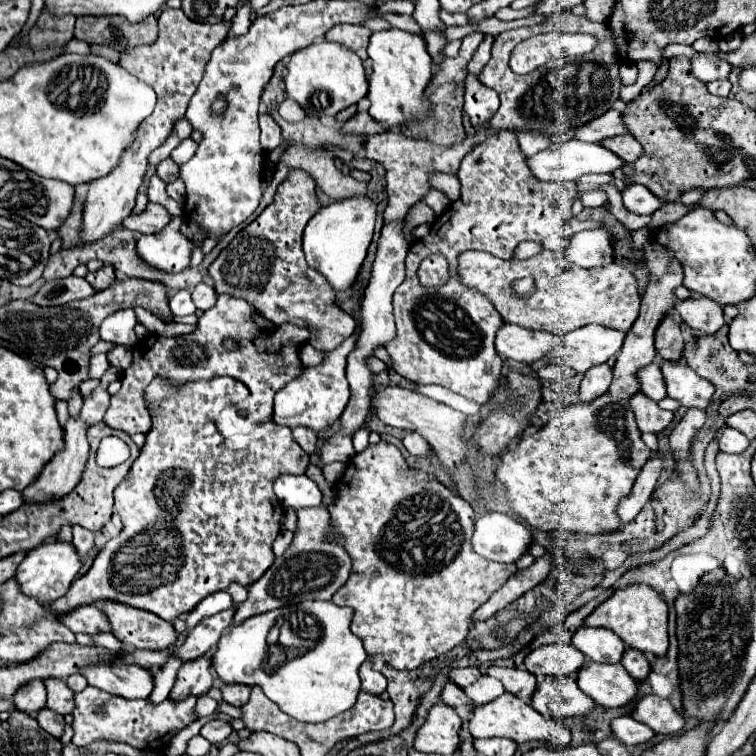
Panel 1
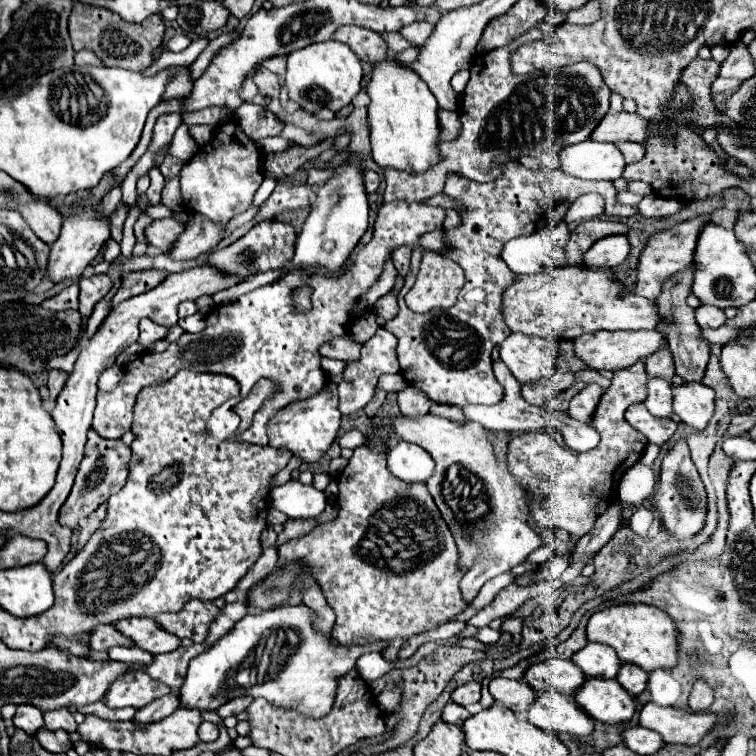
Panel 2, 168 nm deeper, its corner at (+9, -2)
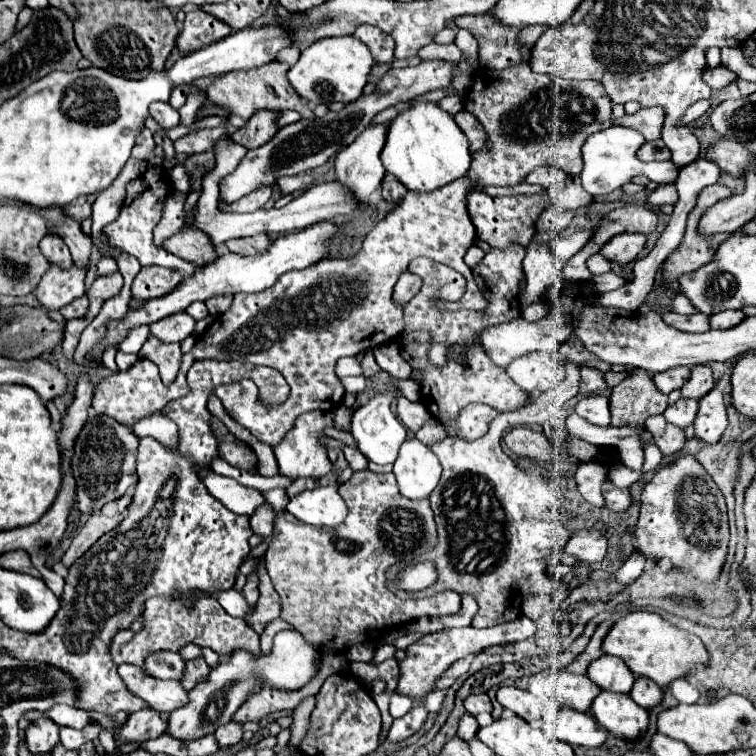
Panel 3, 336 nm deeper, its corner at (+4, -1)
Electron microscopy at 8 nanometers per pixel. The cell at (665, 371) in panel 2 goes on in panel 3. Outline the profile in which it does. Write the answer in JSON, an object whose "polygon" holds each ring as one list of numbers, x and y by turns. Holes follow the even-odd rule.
{"polygon":[[672,367,668,371,656,373,654,375,654,383,662,393,668,395,672,389,680,389,686,383,688,377,690,377,690,369,688,367]]}

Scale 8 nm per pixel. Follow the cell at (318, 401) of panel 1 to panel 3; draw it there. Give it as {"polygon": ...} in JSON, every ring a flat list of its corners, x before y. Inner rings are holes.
{"polygon":[[308,411,308,413,300,415,294,421,292,429,274,447,274,455,278,459,280,473,286,475,286,477,292,477,292,479,298,479,298,477,312,477,312,479,324,477,332,469,332,463,328,459,328,447,322,443,324,439,328,439,326,437,328,427,334,427,334,411]]}

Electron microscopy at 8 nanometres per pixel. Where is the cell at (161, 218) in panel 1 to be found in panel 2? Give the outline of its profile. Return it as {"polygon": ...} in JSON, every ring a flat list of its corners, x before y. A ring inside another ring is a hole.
{"polygon":[[165,218,165,220,155,220,147,230,147,242,155,248,161,248,161,252,169,252,169,248,173,248,173,240,177,240,177,236,185,230,185,226,173,218]]}

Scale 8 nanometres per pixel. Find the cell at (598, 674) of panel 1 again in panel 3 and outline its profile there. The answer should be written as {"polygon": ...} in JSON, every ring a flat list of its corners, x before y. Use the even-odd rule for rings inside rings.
{"polygon":[[600,691,590,711,602,727,622,739,634,739,648,729,648,713,642,711,630,695]]}

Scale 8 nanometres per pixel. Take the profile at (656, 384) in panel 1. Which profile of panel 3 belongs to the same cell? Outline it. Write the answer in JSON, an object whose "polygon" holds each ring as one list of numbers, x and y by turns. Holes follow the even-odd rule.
{"polygon":[[680,397,674,405,668,405,666,411,662,413,664,419,672,425,678,425,678,427,686,427,694,421,694,415,698,411,698,401,696,399,684,399]]}

